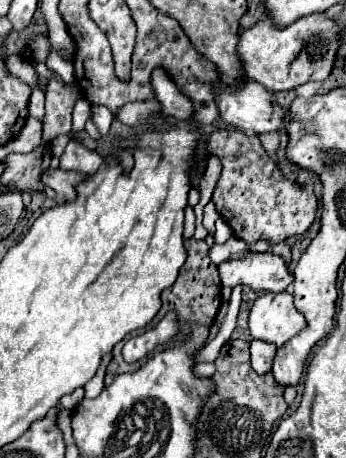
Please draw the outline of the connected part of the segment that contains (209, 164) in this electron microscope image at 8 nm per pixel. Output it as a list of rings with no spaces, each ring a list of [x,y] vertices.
[[[208,156],[206,160],[206,168],[204,168],[204,174],[200,178],[200,202],[194,206],[194,212],[196,212],[196,232],[194,232],[194,238],[206,238],[208,232],[202,224],[202,214],[204,214],[204,206],[210,202],[212,198],[212,192],[214,192],[214,186],[220,178],[220,160],[216,156]]]

